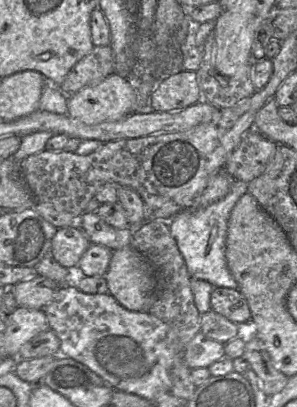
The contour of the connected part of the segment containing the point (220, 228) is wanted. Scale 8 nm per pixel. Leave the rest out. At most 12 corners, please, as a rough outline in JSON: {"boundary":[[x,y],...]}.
{"boundary":[[248,192],[167,221],[192,279],[238,290],[227,266],[229,216]]}

